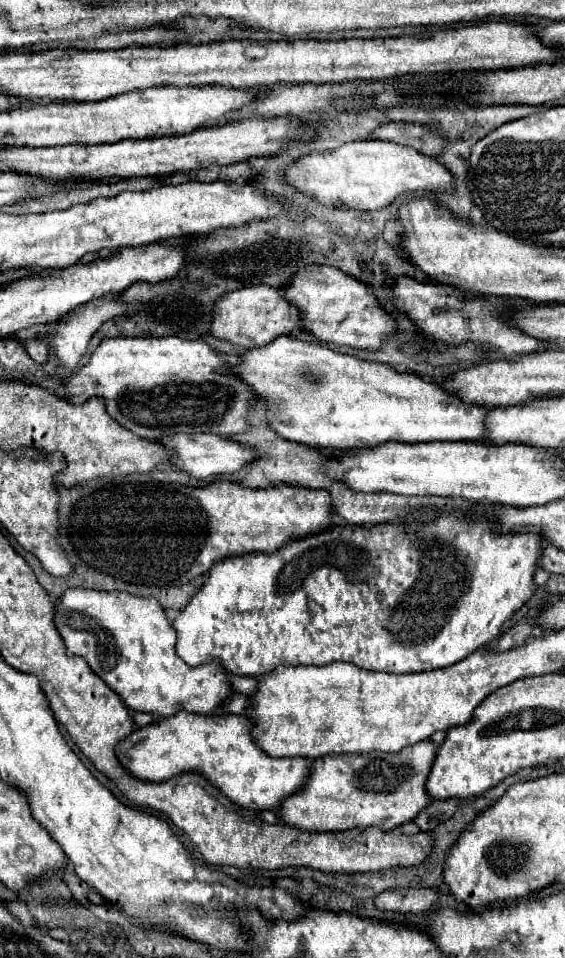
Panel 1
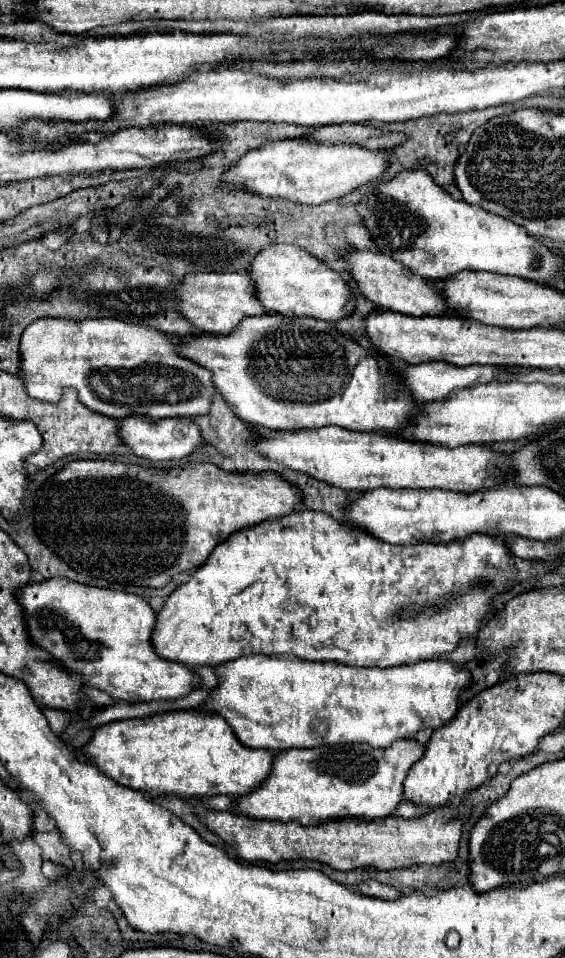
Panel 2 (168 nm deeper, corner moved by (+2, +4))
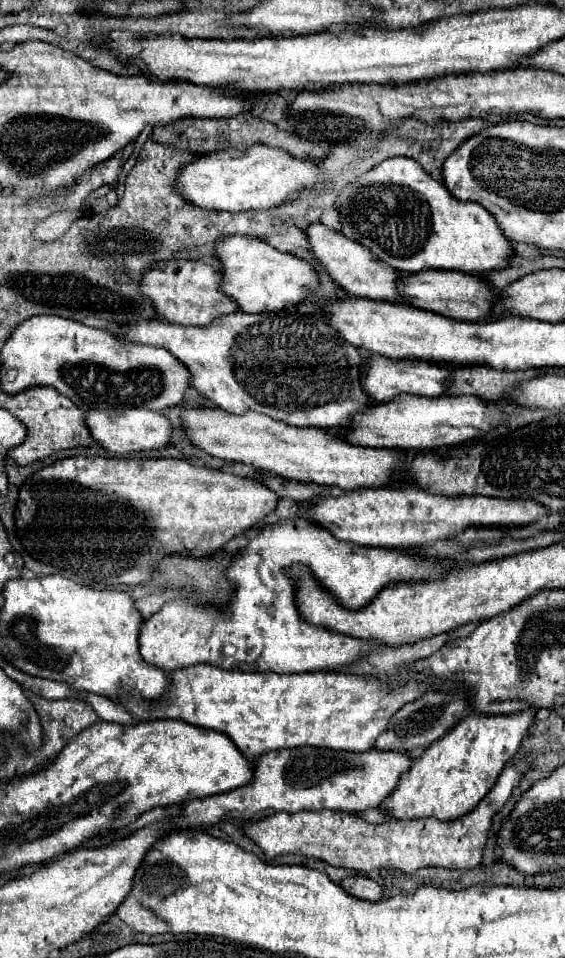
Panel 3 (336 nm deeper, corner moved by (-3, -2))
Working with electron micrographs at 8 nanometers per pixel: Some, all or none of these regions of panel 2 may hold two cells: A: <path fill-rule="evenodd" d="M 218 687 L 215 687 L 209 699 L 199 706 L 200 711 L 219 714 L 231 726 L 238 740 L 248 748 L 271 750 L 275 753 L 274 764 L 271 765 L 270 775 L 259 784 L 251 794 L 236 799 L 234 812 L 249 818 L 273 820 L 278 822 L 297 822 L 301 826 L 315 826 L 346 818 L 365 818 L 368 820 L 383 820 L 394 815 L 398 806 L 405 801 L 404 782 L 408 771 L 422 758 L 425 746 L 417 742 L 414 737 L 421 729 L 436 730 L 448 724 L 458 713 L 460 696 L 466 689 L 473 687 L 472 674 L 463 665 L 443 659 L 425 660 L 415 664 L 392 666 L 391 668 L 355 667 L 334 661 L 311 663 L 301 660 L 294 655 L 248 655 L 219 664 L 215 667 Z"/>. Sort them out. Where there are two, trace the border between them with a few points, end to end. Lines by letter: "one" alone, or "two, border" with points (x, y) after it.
A: two, border (413, 739), (398, 739), (387, 747), (356, 742), (287, 748), (275, 753)

